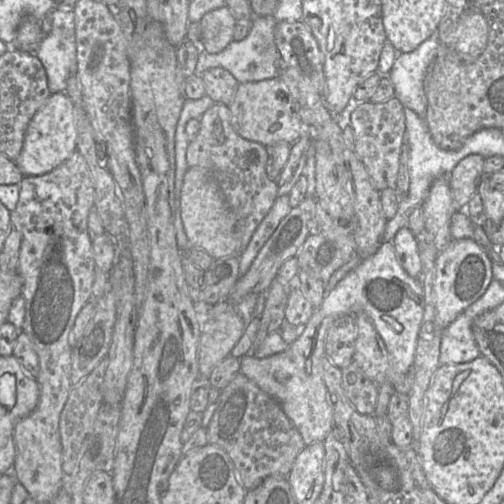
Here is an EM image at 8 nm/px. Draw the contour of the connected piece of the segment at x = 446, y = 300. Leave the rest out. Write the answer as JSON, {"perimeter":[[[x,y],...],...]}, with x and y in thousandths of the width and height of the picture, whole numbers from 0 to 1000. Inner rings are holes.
{"perimeter":[[[937,474],[899,476],[871,500],[863,524],[863,627],[875,651],[885,653],[933,605],[942,601],[980,556],[974,514]]]}

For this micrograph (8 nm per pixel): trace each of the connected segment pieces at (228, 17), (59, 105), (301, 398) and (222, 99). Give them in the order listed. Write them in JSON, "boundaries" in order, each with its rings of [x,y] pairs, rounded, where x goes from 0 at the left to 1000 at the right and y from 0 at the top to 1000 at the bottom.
{"boundaries":[[[[452,12],[411,24],[397,40],[401,91],[419,107],[437,105],[460,81],[470,40]]],[[[129,183],[105,185],[60,238],[44,298],[28,319],[48,349],[97,343],[151,300],[151,278],[147,208]]],[[[760,480],[740,506],[714,518],[645,587],[637,607],[623,617],[611,641],[601,649],[595,669],[571,685],[565,696],[522,712],[508,710],[500,702],[476,712],[476,738],[556,800],[563,819],[587,847],[607,885],[641,879],[663,847],[661,810],[653,798],[653,780],[641,752],[641,710],[647,708],[649,661],[671,631],[708,623],[726,625],[740,641],[766,687],[782,736],[792,742],[813,740],[821,722],[829,663],[841,627],[841,579],[833,554],[812,548],[792,524],[776,480]]],[[[425,133],[401,147],[409,188],[427,204],[450,210],[462,200],[474,171],[470,157],[446,135]]]]}

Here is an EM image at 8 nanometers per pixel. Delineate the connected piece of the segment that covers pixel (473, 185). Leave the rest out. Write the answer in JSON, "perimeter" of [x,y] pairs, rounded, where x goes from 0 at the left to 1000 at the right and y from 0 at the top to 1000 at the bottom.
{"perimeter":[[[950,306],[929,308],[905,327],[891,345],[891,369],[907,419],[921,419],[962,347],[958,327],[962,313]]]}

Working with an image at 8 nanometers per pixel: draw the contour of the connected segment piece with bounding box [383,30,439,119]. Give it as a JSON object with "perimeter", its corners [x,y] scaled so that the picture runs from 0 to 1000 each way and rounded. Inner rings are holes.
{"perimeter":[[[865,60],[825,99],[813,105],[790,105],[768,151],[778,163],[788,194],[804,216],[821,220],[843,236],[847,192],[843,153],[867,109],[871,67]]]}

